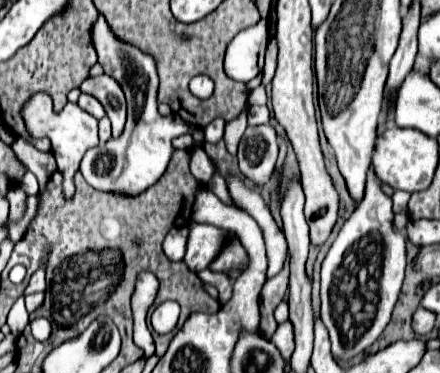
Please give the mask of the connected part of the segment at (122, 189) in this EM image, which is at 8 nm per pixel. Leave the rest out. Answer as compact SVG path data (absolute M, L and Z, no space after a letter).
M100 16L94 24L94 46L98 52L98 62L102 64L104 72L112 76L124 90L128 100L128 122L118 138L110 138L106 144L90 148L82 162L80 172L84 180L102 192L114 192L120 196L138 196L144 190L148 190L152 184L160 180L164 174L174 146L172 140L184 132L192 132L194 128L186 124L180 116L160 116L158 114L158 74L156 74L156 62L150 58L150 54L142 54L136 46L118 42L114 34L110 34L110 28L106 26L106 20Z

